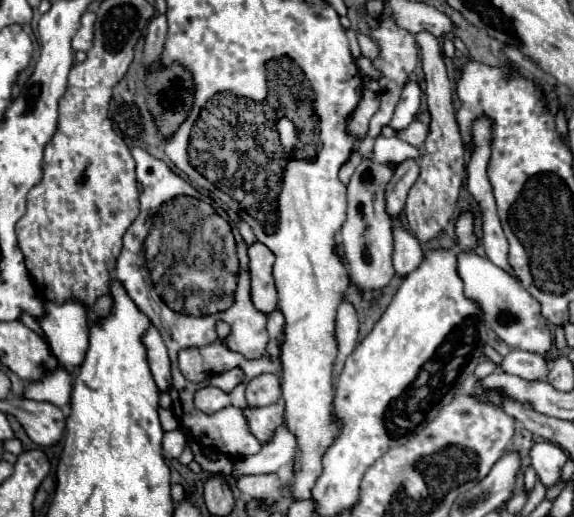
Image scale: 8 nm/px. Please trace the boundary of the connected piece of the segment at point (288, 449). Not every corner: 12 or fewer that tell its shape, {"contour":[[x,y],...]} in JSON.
{"contour":[[283,423],[261,451],[233,461],[231,477],[269,475],[291,463],[295,435]]}

